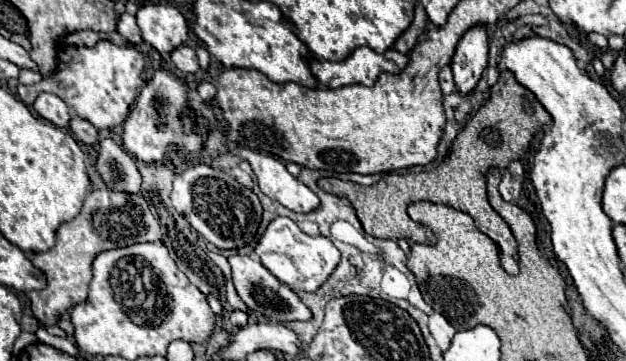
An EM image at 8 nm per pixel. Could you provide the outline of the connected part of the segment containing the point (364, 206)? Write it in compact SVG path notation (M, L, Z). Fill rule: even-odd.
M502 71L498 83L490 89L490 99L466 123L466 127L454 139L448 157L434 171L406 173L406 175L386 173L376 185L370 185L370 187L362 187L350 181L340 181L334 177L320 179L318 185L324 191L334 193L338 197L348 197L348 201L356 209L356 215L364 231L376 239L408 239L414 243L432 245L436 239L434 233L428 227L414 223L408 217L406 207L414 201L434 201L434 203L446 203L454 209L460 209L468 213L474 219L476 227L498 245L500 263L504 271L510 275L516 275L518 273L516 239L508 223L488 203L486 171L490 167L504 167L510 161L520 159L528 151L534 133L546 123L550 123L550 115L548 111L544 111L536 95L532 95L532 91L520 85L512 75L512 71Z

